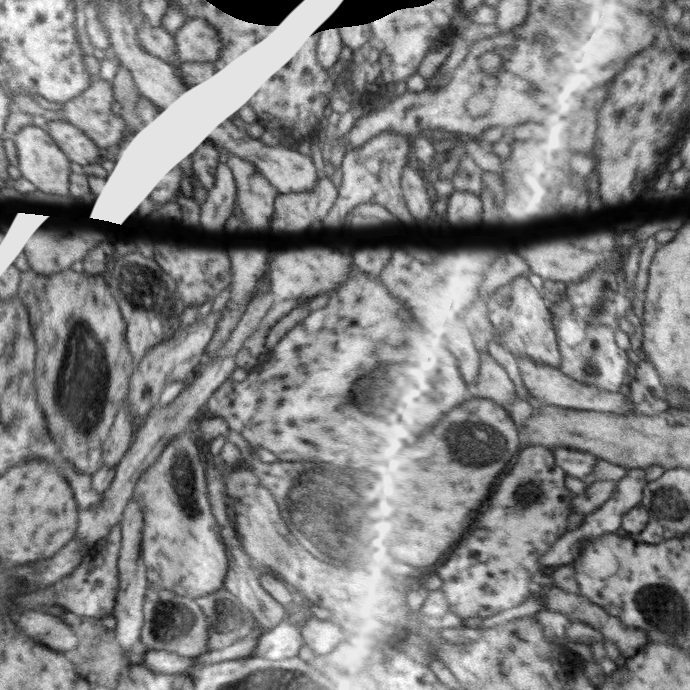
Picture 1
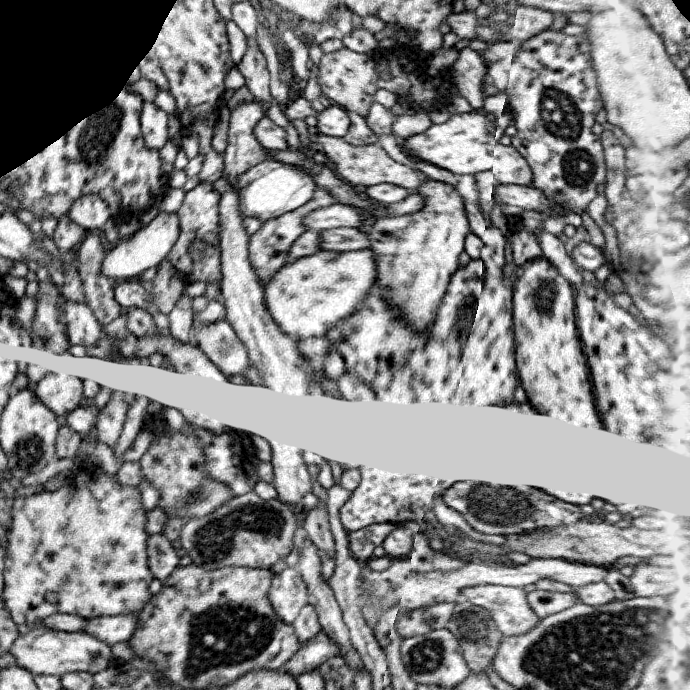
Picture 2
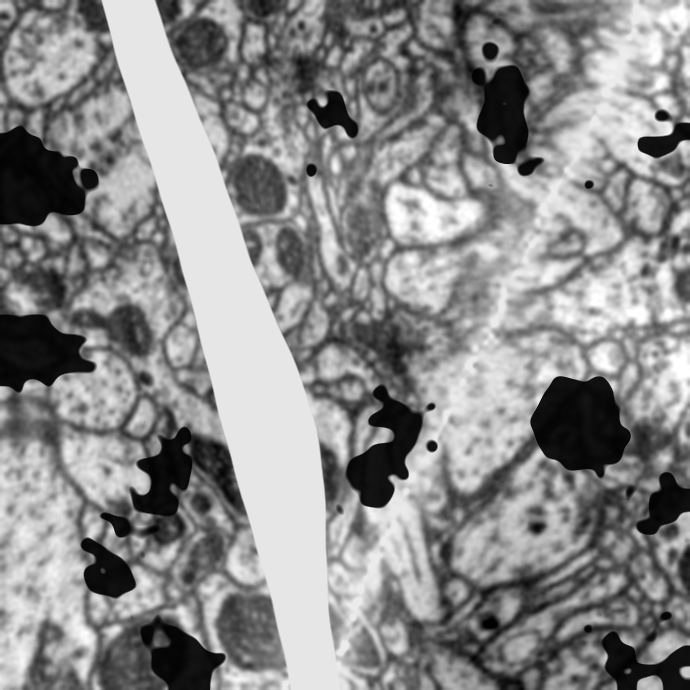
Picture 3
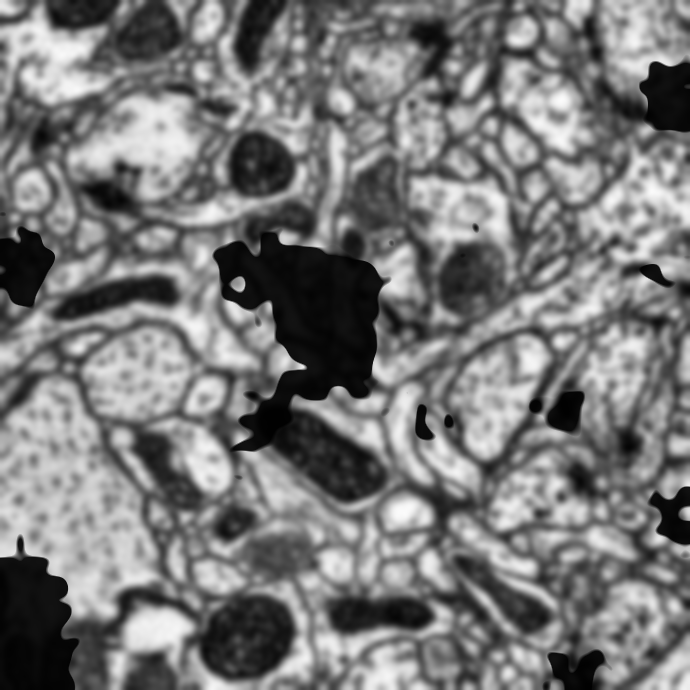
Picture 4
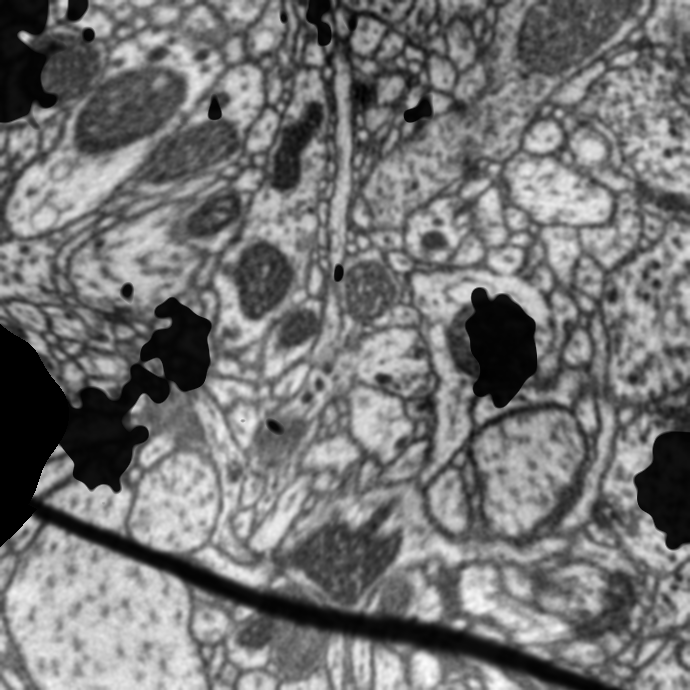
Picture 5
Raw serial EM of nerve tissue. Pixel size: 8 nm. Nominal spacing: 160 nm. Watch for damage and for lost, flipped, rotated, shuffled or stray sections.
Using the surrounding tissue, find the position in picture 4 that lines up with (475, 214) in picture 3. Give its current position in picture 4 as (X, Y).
(483, 195)

